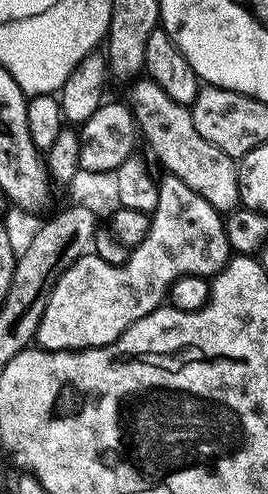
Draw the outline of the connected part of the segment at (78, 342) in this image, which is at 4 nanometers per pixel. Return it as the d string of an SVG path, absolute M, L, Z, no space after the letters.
M168 174L162 177L157 186L159 202L151 213L147 238L143 238L143 242L130 251L127 263L119 266L103 262L103 258L96 254L80 256L51 289L47 310L43 310L43 318L39 322L36 347L47 352L80 352L82 348L102 348L114 344L127 329L139 322L139 318L151 314L166 303L169 288L176 280L184 276L212 278L223 270L229 261L231 249L222 213L217 212L215 206L207 202L207 198L191 190L191 186L179 178Z

